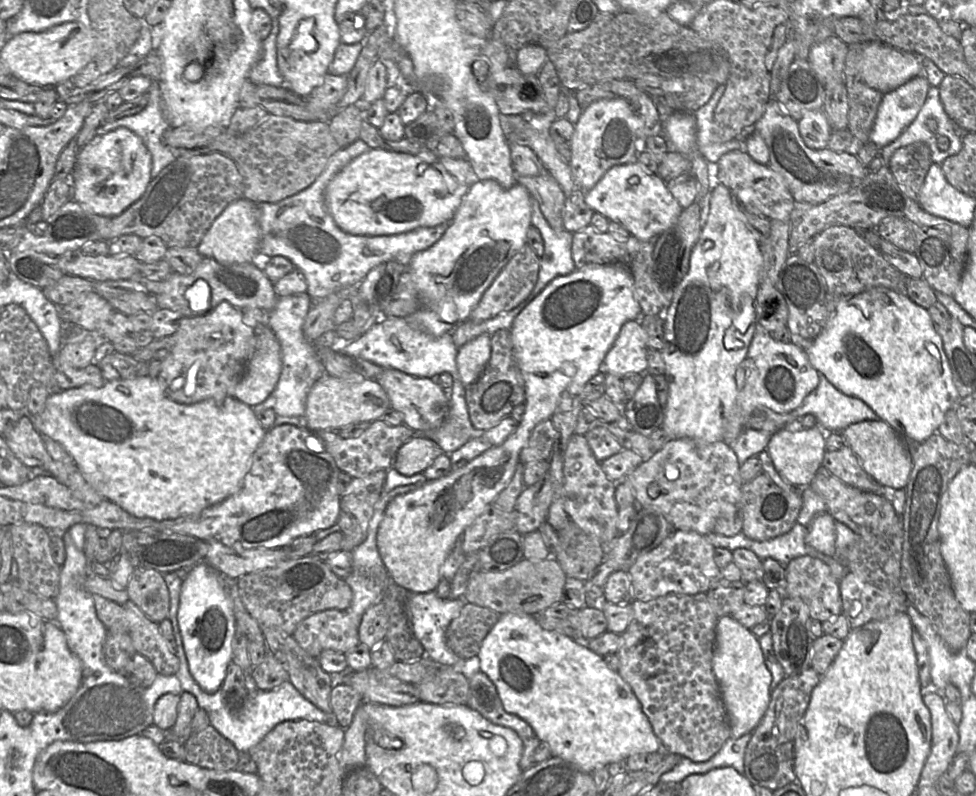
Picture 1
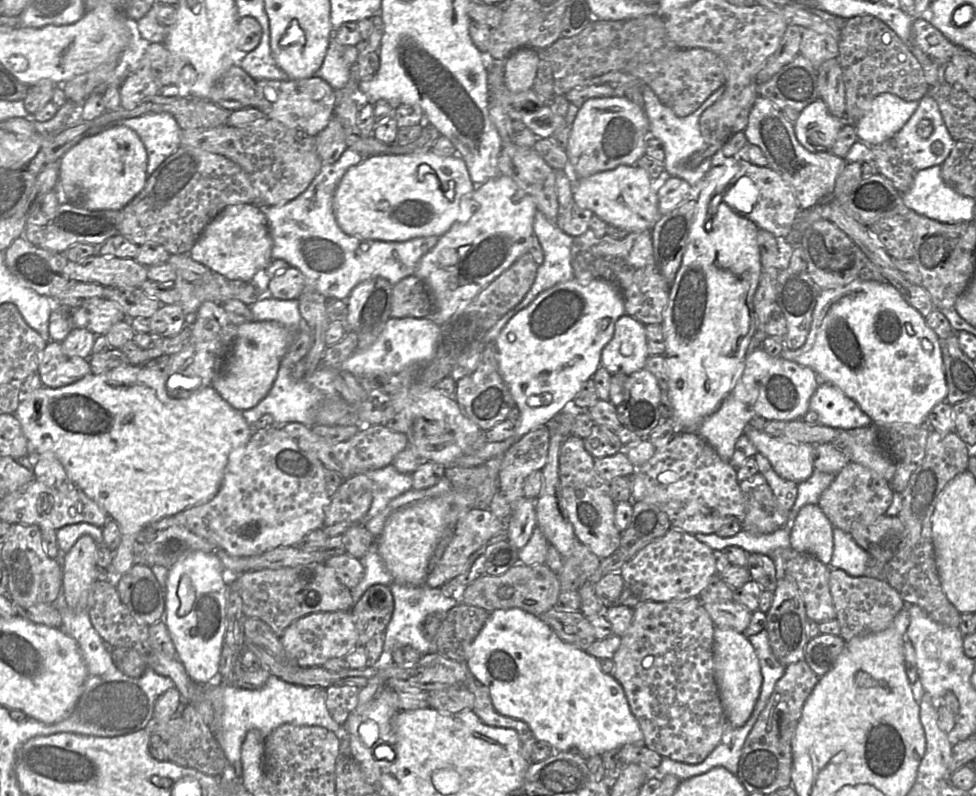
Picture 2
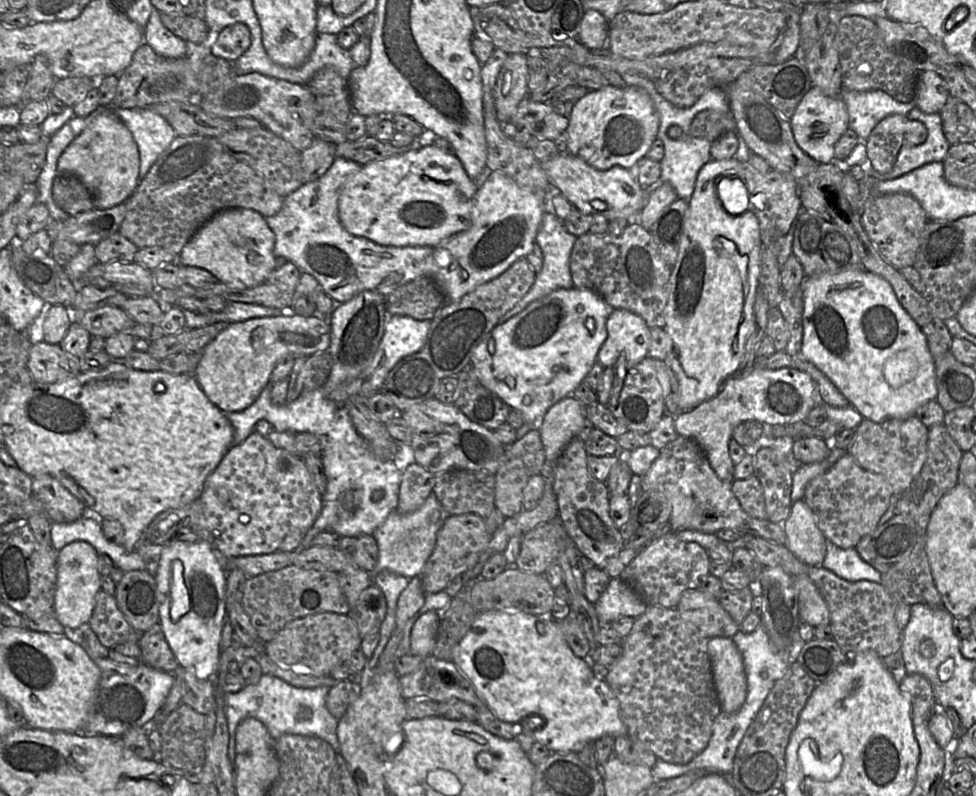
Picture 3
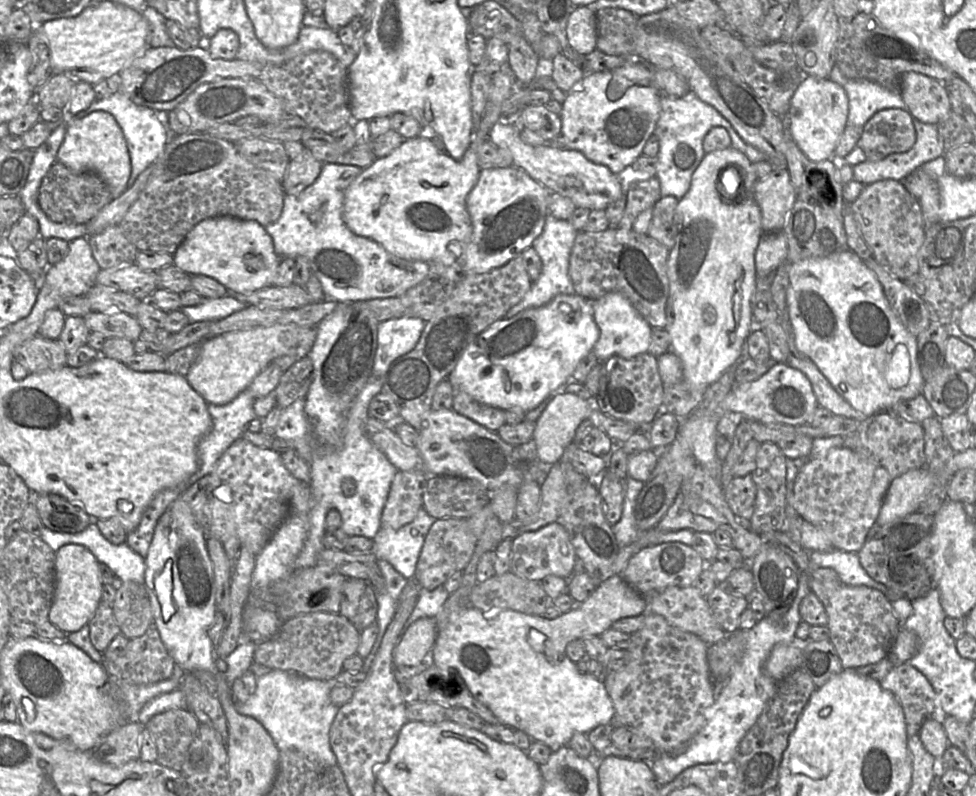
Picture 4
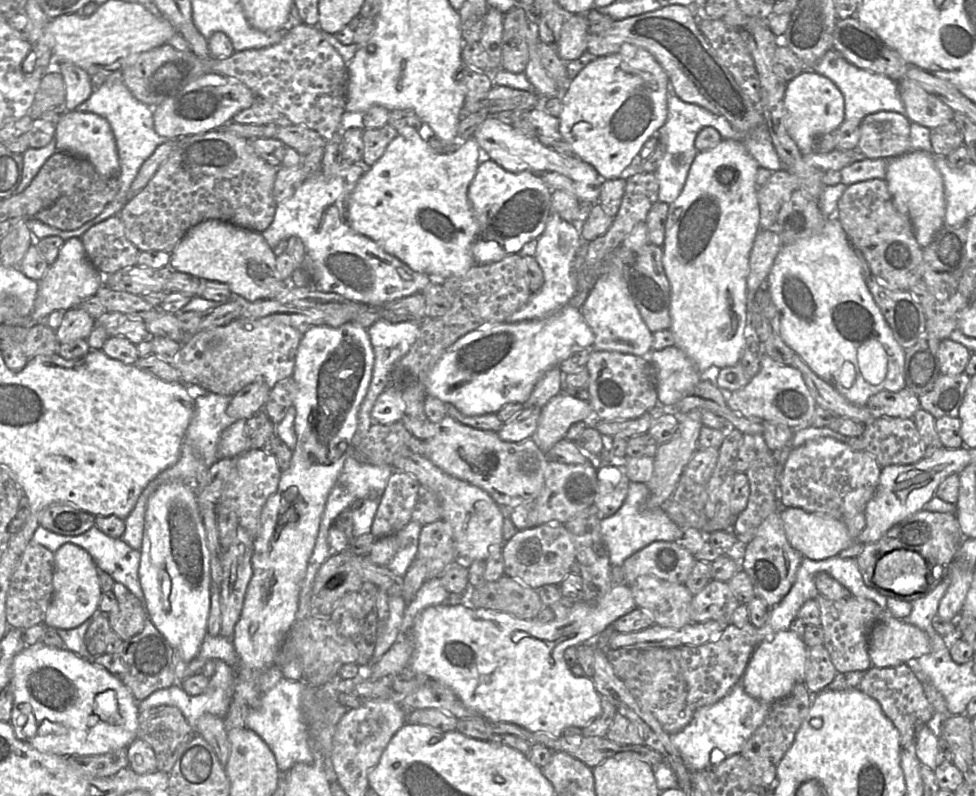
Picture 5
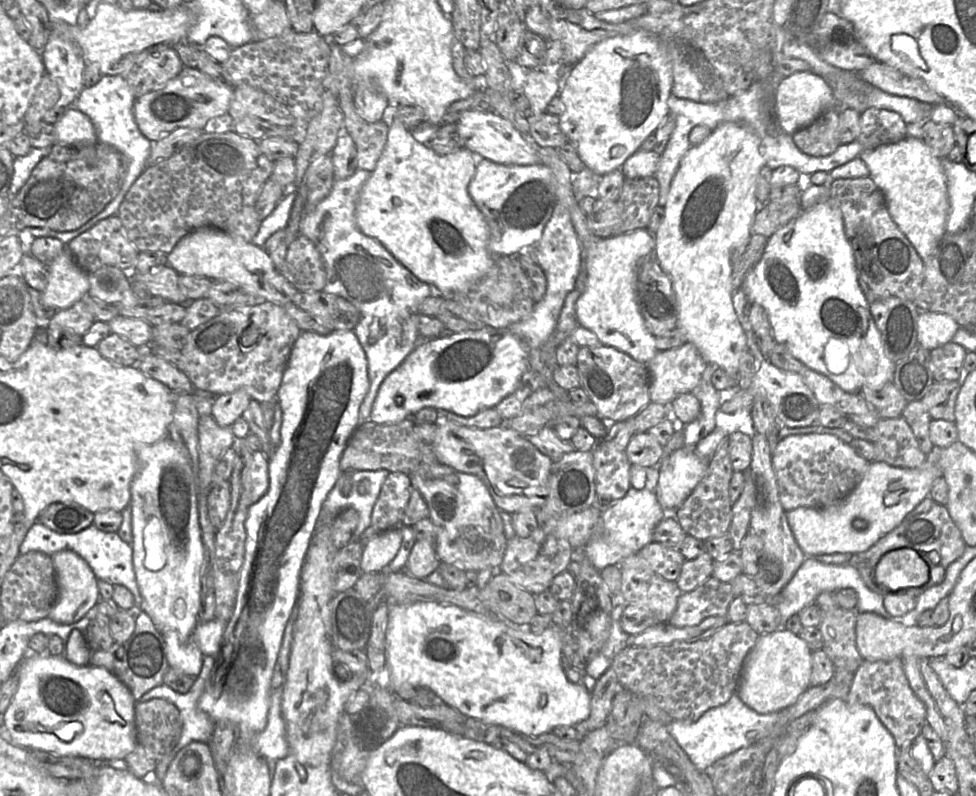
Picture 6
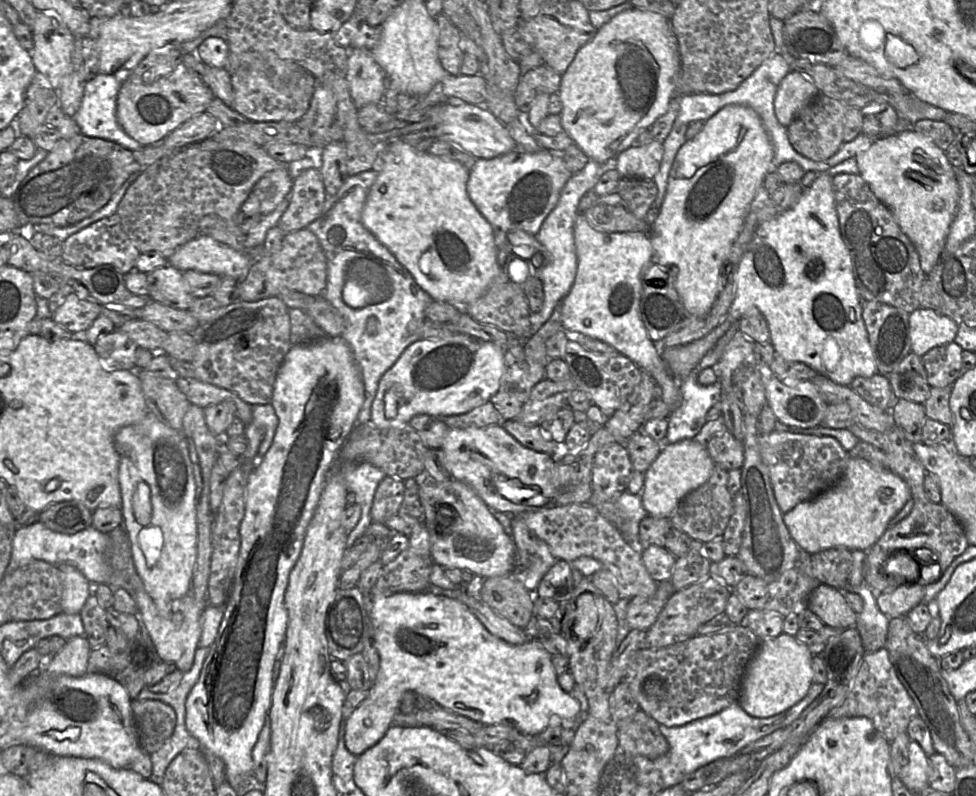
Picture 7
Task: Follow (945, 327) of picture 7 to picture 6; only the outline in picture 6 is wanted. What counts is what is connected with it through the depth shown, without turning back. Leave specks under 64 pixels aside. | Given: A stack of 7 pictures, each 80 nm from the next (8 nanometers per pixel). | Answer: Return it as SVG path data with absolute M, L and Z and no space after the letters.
M921 311L917 319L917 342L931 351L952 342L959 328L959 324L950 315Z

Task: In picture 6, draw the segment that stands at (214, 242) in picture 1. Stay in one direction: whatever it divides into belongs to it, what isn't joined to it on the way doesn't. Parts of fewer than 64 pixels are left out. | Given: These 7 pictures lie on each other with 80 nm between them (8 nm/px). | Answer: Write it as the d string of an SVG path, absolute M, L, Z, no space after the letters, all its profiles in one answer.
M202 227L185 235L168 254L168 265L179 275L195 275L229 281L258 301L279 305L292 303L297 289L282 276L268 251L252 242L235 238L214 227Z

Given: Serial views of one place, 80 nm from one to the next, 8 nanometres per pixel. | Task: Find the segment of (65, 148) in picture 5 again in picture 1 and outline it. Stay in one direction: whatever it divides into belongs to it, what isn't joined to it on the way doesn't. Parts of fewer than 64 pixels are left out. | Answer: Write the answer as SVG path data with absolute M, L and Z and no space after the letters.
M127 128L96 135L82 147L71 173L71 200L104 217L120 215L145 193L151 177L152 157L142 139Z

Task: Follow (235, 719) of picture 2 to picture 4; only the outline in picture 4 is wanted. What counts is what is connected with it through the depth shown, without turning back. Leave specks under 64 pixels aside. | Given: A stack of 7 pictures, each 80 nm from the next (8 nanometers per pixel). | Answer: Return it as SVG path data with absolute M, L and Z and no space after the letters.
M269 669L269 672L258 678L256 690L247 701L240 703L233 700L235 710L258 720L279 751L301 751L325 770L337 765L330 745L330 728L338 713L330 699L332 684L336 684L336 681L308 679L298 673Z

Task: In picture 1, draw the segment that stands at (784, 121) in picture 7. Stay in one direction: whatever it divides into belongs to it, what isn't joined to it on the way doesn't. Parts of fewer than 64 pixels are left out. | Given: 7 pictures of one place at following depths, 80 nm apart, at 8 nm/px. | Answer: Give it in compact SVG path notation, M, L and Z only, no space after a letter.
M823 110L807 111L798 121L799 132L806 146L826 149L833 132Z

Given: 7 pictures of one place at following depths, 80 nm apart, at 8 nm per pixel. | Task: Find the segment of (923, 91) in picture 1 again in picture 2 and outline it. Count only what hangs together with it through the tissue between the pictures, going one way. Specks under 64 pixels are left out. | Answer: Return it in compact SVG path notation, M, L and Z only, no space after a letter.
M883 93L868 104L868 109L853 123L858 140L869 146L893 138L911 118L919 101L904 101L900 97Z

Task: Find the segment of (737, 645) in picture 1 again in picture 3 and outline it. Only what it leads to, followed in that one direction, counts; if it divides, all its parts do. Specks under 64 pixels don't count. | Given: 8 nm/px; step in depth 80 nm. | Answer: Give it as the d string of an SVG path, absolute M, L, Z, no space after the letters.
M729 637L710 638L708 652L721 709L725 713L735 713L742 707L747 696L743 657Z

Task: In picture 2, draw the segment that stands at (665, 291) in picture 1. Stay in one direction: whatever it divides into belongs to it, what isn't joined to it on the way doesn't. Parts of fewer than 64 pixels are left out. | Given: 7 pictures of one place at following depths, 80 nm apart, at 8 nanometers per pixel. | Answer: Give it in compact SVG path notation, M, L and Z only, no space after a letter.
M687 199L672 211L661 214L650 231L655 264L669 287L681 265L695 207L696 199Z

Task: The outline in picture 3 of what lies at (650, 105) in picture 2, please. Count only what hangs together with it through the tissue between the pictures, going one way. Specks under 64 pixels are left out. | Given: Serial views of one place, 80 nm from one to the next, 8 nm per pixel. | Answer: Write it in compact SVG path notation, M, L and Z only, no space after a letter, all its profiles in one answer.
M626 75L623 77L623 80L627 85L644 89L651 97L659 114L657 139L661 140L664 145L664 156L660 162L660 179L664 183L669 183L673 186L678 198L689 200L694 192L700 169L712 159L709 148L711 142L705 137L692 136L690 134L691 123L698 113L705 110L728 112L730 106L727 92L724 88L711 88L701 95L691 107L679 108L663 98L647 78L639 75Z

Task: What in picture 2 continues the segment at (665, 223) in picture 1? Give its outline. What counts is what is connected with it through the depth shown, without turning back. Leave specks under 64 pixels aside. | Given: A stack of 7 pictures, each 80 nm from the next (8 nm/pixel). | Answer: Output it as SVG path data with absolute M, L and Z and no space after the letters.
M636 164L620 165L614 169L599 172L586 178L577 178L573 184L573 201L582 209L590 210L607 224L625 229L628 233L651 231L660 217L656 181L652 182L648 173Z

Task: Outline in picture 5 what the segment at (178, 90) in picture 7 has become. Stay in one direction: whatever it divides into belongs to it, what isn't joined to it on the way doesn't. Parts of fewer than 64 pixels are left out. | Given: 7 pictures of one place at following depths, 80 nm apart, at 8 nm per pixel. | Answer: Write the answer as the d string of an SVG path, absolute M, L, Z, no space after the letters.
M206 74L189 84L175 97L153 107L154 129L165 139L203 134L222 129L240 111L249 108L257 95L241 81L220 74Z

